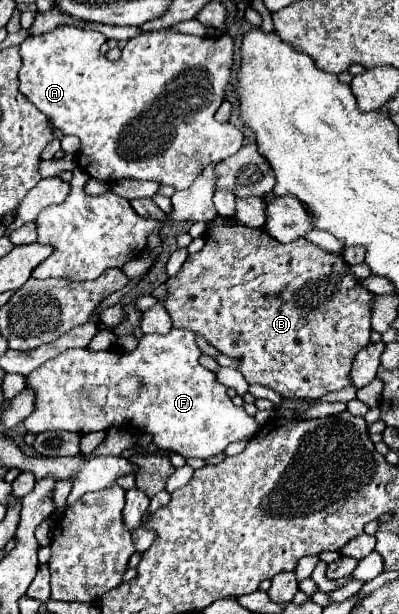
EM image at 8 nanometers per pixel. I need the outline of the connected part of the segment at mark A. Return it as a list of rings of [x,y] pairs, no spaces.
[[[58,25],[42,35],[28,35],[20,45],[20,91],[54,121],[54,127],[82,141],[78,165],[86,169],[90,177],[106,183],[118,179],[146,179],[180,191],[188,189],[206,165],[222,161],[242,147],[242,131],[229,122],[218,123],[214,119],[230,81],[234,55],[232,37],[214,39],[170,33],[166,29],[150,31],[130,39],[116,63],[100,53],[105,41],[100,31]]]

